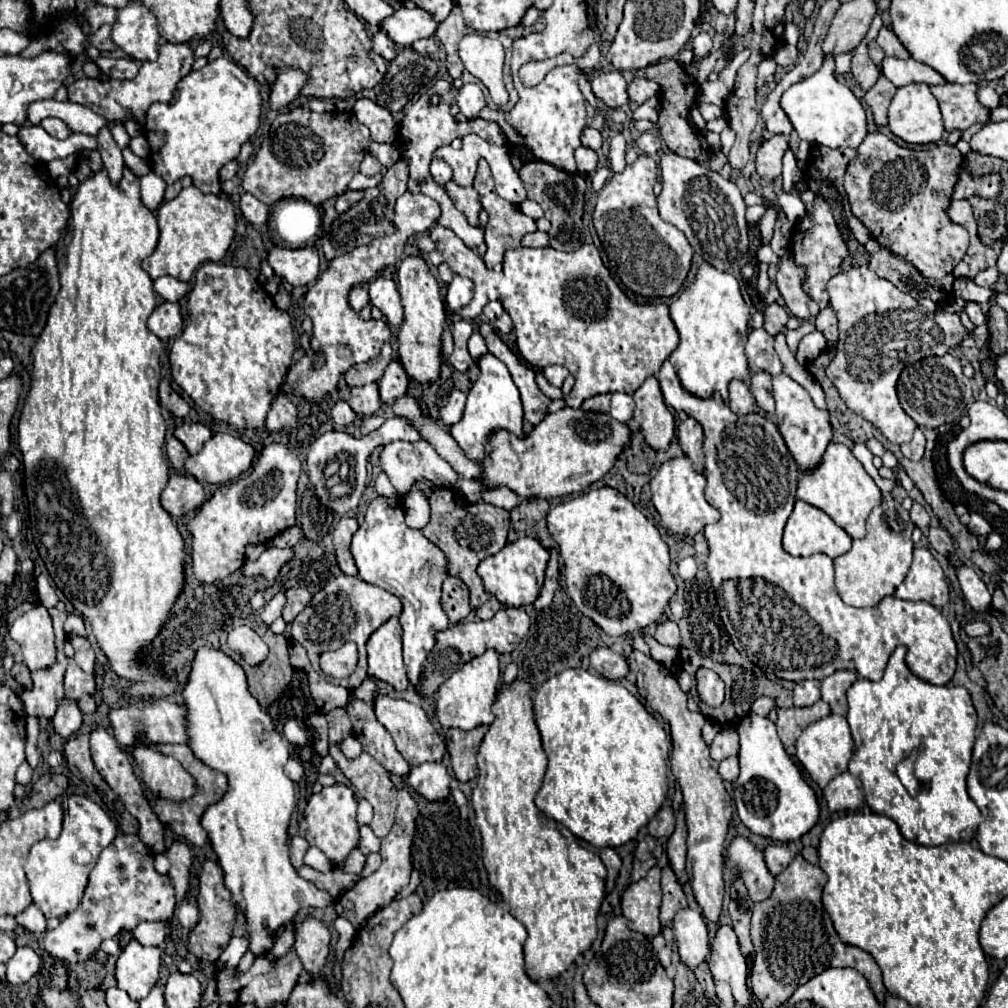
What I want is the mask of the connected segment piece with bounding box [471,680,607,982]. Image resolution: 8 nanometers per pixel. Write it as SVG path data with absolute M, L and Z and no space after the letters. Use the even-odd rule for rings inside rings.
M515 680L511 686L503 686L499 690L493 704L495 720L477 754L479 778L471 804L483 836L483 864L487 868L489 882L511 906L513 916L527 928L529 936L523 946L525 970L529 980L541 982L561 976L585 950L591 948L597 938L597 914L605 898L607 870L595 852L579 846L577 838L563 824L545 818L545 814L541 814L535 806L535 796L547 768L547 756L541 748L539 730L533 718L531 690L531 684L525 680Z

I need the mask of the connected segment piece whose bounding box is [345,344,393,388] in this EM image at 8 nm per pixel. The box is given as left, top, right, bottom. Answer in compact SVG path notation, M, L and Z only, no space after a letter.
M385 344L383 350L381 350L381 354L377 358L369 360L369 362L363 362L363 364L357 364L357 366L353 366L353 368L349 368L345 372L347 384L351 388L355 388L355 386L369 384L369 382L377 382L383 376L383 370L385 370L385 366L389 364L391 358L393 358L391 356L391 346Z

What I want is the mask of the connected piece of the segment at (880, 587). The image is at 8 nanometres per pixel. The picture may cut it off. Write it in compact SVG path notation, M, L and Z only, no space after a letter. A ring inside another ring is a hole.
M889 500L889 504L883 502L881 506L871 510L867 518L867 536L853 540L853 548L835 560L835 584L845 604L867 608L879 604L883 596L895 592L911 566L913 528L915 524L911 522L909 512L895 500Z

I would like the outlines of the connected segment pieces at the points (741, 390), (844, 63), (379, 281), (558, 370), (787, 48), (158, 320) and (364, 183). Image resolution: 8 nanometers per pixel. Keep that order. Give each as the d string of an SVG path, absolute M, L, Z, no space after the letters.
M741 380L729 382L729 406L737 416L749 414L755 406L755 398L753 398L749 386L743 384Z
M845 52L845 54L839 54L835 56L835 72L837 74L847 74L851 70L851 58L853 58L853 52Z
M375 278L373 282L369 282L369 296L371 304L385 314L385 320L391 326L399 328L403 322L403 308L399 302L399 292L395 282L389 278Z
M547 366L547 368L543 368L543 376L549 380L549 384L561 388L565 378L569 376L569 370L565 366Z
M783 44L783 46L779 46L779 48L775 50L773 60L775 60L777 64L781 64L781 66L791 66L791 64L797 62L797 56L799 56L799 52L797 52L795 46Z
M163 302L161 306L155 308L155 312L151 314L147 328L161 338L163 342L167 342L169 338L175 338L181 334L183 330L183 318L181 318L181 310L179 304L173 302Z
M357 172L357 174L353 176L353 180L349 182L349 188L351 188L351 190L367 190L367 188L373 188L373 186L379 186L381 178L383 178L383 172L375 174L373 178L369 178L369 176L365 176L365 174Z

